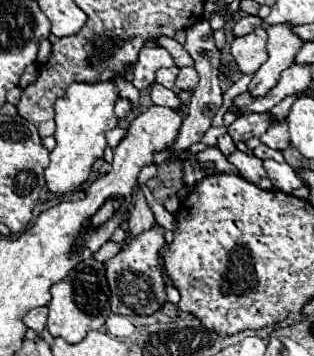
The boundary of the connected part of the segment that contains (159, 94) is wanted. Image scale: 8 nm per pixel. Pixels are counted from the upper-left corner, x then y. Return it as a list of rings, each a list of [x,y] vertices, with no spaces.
[[[153,84],[153,86],[151,86],[151,100],[153,100],[157,106],[169,106],[169,108],[173,108],[173,110],[177,110],[177,108],[183,106],[183,102],[181,102],[181,98],[177,96],[177,92],[175,92],[175,90],[169,90],[169,88],[161,86],[161,84]]]

